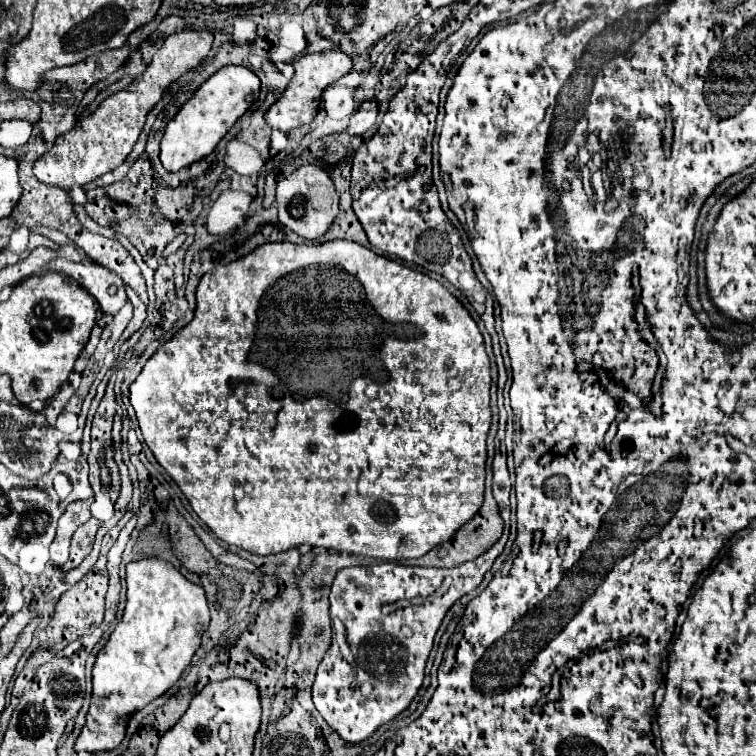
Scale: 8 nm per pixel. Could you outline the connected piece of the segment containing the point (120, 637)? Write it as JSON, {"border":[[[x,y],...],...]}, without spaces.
{"border":[[[142,558],[126,564],[126,608],[122,620],[116,624],[110,634],[106,646],[96,654],[96,662],[92,666],[92,700],[90,710],[86,714],[86,724],[80,730],[74,750],[86,752],[102,752],[114,750],[124,734],[126,722],[132,712],[142,710],[148,702],[162,696],[174,682],[180,678],[182,670],[190,664],[194,652],[200,646],[200,636],[208,628],[210,612],[206,604],[204,590],[192,582],[188,582],[170,562],[160,558]]]}

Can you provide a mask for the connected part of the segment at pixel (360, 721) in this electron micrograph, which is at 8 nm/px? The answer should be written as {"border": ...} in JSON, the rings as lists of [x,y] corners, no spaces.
{"border":[[[506,522],[502,538],[490,550],[486,550],[486,554],[480,554],[476,560],[470,560],[458,568],[414,568],[414,566],[410,568],[410,566],[386,562],[386,564],[338,570],[330,592],[330,616],[342,616],[344,620],[346,618],[358,620],[358,624],[350,624],[350,628],[354,630],[346,630],[346,642],[352,650],[354,660],[352,662],[344,660],[338,644],[332,644],[316,670],[312,700],[318,712],[322,714],[322,718],[328,722],[328,726],[332,726],[346,742],[356,744],[366,740],[382,724],[394,720],[402,710],[408,708],[418,688],[422,686],[426,658],[432,650],[432,642],[444,614],[450,610],[450,606],[456,600],[472,592],[482,582],[486,570],[490,570],[494,560],[502,554],[504,544],[508,540],[508,530],[510,530],[508,524],[510,522]]]}

